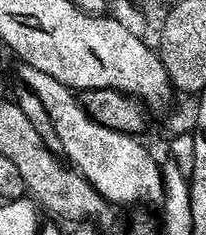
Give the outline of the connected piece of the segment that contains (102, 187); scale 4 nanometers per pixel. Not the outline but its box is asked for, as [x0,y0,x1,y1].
[20,66,164,208]

